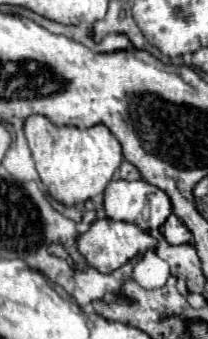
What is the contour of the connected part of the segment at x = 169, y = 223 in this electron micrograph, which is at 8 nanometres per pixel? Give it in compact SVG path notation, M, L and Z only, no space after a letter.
M170 215L164 223L164 237L170 245L182 245L182 243L192 243L192 233L188 231L188 227L176 217Z

